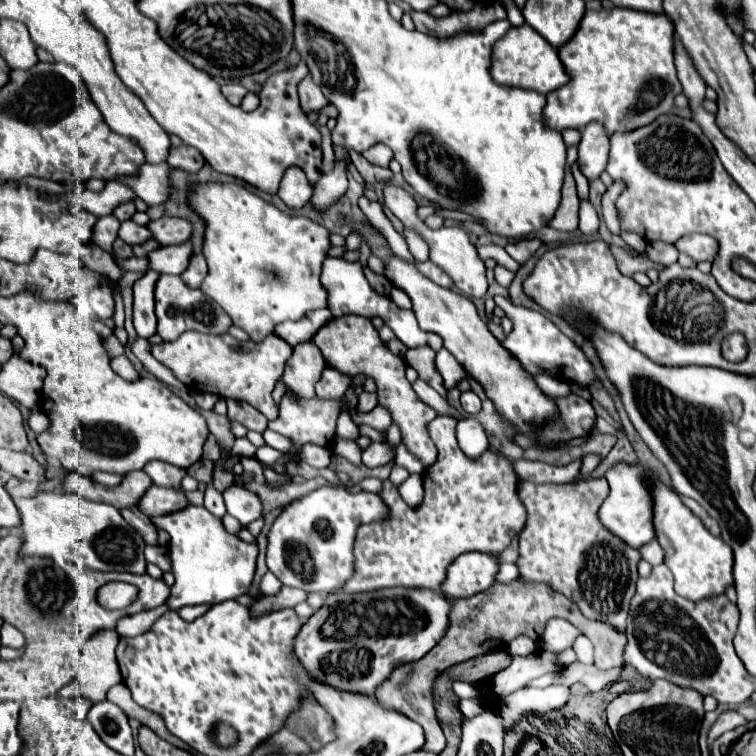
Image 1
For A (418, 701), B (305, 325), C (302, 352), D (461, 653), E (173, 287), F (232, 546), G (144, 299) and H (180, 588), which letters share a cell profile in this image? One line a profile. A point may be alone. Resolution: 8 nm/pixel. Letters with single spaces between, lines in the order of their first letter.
A D
B
C
E
F H
G

